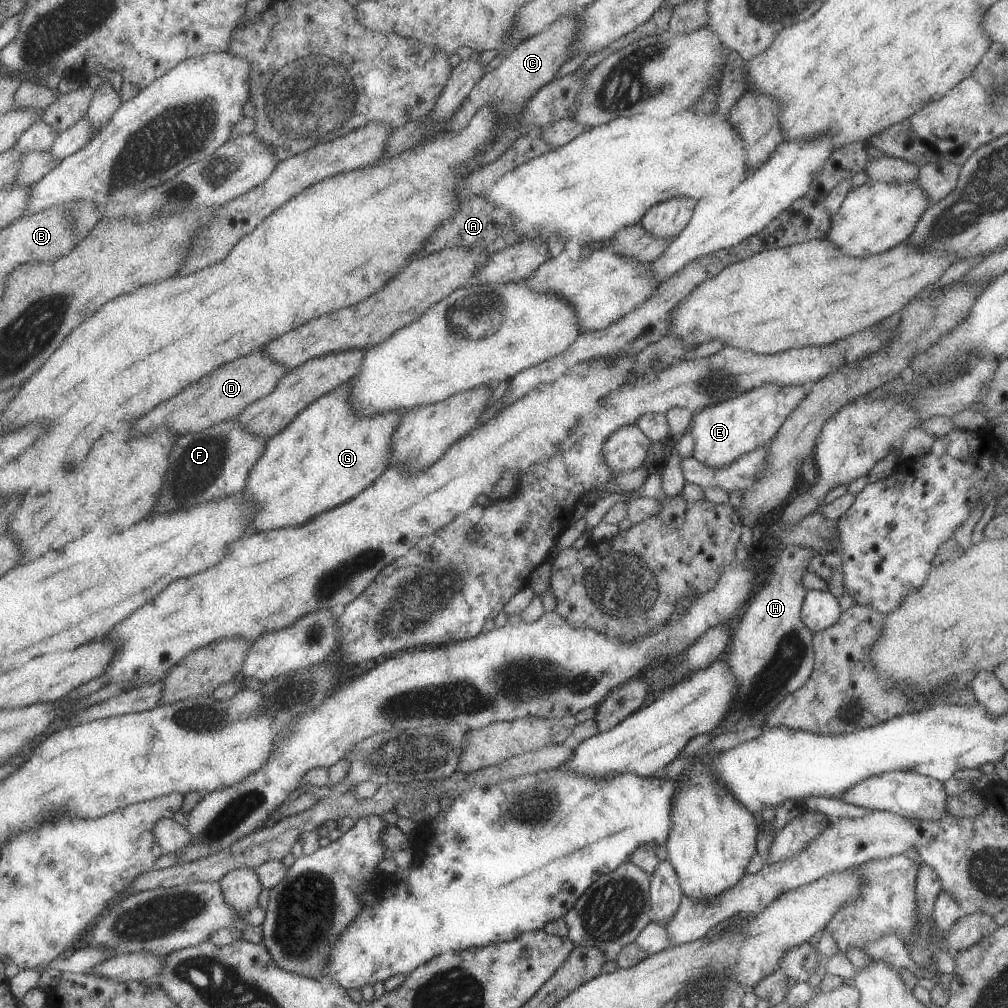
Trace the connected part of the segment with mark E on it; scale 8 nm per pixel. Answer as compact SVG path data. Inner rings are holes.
M760 384L726 401L717 401L693 414L689 425L693 441L692 456L701 464L719 468L738 459L756 446L771 441L777 429L805 396L801 385Z

